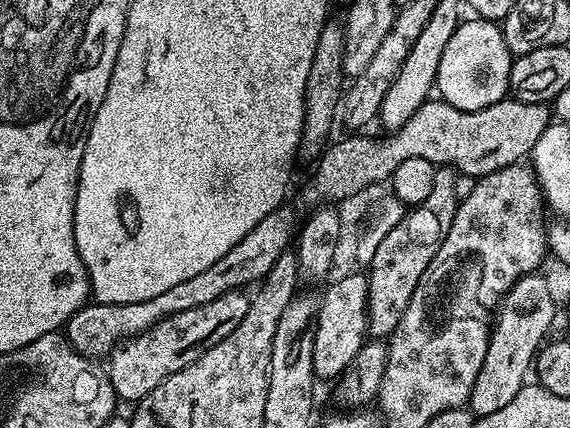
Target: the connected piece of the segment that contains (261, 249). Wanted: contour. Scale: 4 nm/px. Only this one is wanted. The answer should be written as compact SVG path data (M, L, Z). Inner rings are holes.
M280 206L277 210L270 212L249 234L245 234L245 238L241 238L241 242L237 242L237 246L233 246L233 250L229 250L229 254L225 254L225 258L217 258L217 262L213 262L213 266L209 266L209 270L201 270L201 274L196 274L194 278L189 278L185 282L180 282L178 286L165 290L165 294L157 294L157 298L149 298L145 302L129 302L128 304L101 304L98 302L84 304L83 308L77 310L77 314L73 314L73 318L69 318L66 322L67 341L83 356L107 358L123 341L131 340L143 332L148 332L154 324L161 322L167 316L181 314L181 310L203 308L205 302L213 302L213 298L221 298L221 294L246 289L248 287L246 284L258 285L263 277L269 274L269 270L273 270L277 258L281 258L281 254L292 247L300 230L301 217L299 218L293 209L287 207Z

